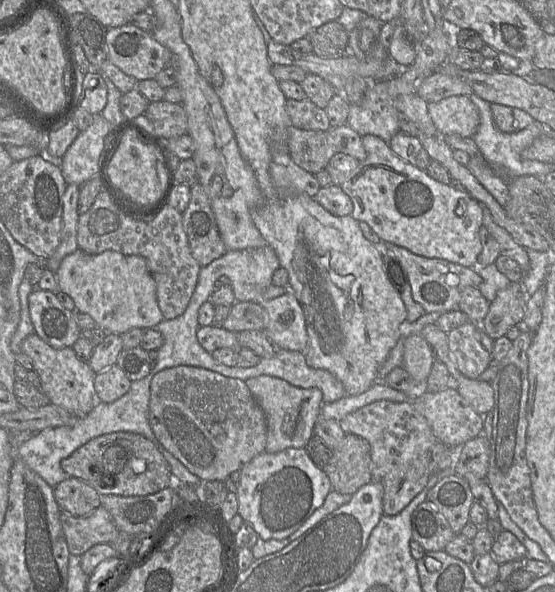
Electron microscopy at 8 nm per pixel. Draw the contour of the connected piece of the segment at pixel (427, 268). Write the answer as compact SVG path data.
M381 243L383 252L392 254L404 269L411 286L413 299L421 304L425 312L447 312L458 309L462 289L471 286L478 288L483 279L477 267L465 267L439 258L416 255L404 247Z

